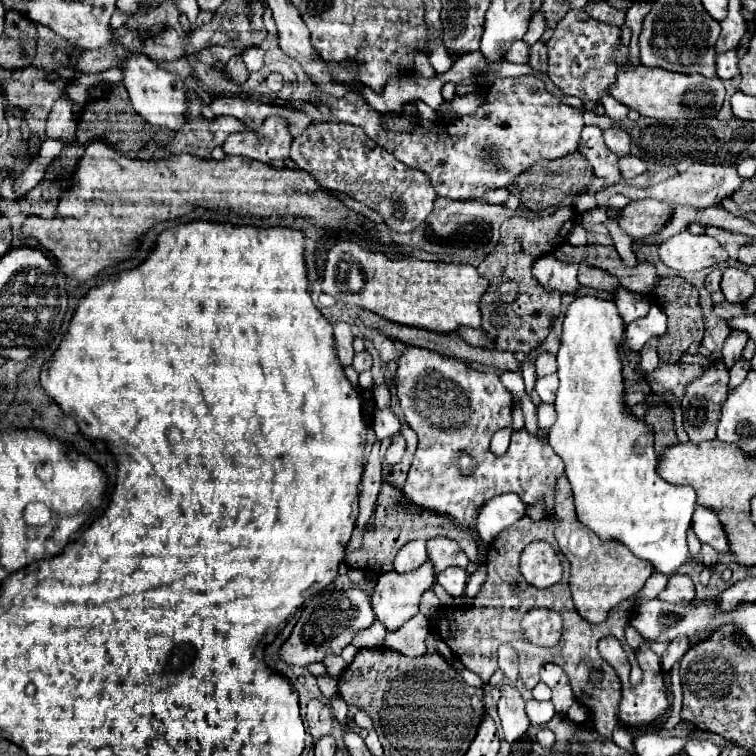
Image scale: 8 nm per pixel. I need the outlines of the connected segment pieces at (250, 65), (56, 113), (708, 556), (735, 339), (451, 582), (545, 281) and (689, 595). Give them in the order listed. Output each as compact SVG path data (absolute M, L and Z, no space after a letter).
M250 48L242 52L242 60L250 72L256 72L264 66L264 50L262 48Z
M62 96L54 102L54 106L48 114L46 136L74 142L76 140L74 132L76 132L76 126L74 126L74 120L72 120L72 102L66 96Z
M702 544L702 552L700 552L700 558L706 566L714 566L718 564L718 552L710 546L710 544Z
M732 330L730 336L726 338L724 346L722 346L722 358L724 358L724 364L730 368L740 356L742 356L742 350L748 342L748 334L744 330Z
M450 566L436 576L436 582L440 586L444 586L444 590L452 596L462 596L464 594L466 580L468 580L468 574L462 568L456 568L456 566Z
M546 254L546 256L538 258L532 266L532 274L548 290L576 292L576 288L578 288L578 280L576 280L578 264L568 264L568 262L556 260L554 254Z
M674 574L668 580L668 586L658 594L660 600L664 602L674 602L674 604L688 604L694 598L694 584L688 576L684 574Z

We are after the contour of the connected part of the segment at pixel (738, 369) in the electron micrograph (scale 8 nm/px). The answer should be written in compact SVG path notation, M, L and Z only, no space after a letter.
M740 358L732 368L730 368L730 390L732 390L732 386L736 386L736 384L740 384L742 380L744 380L744 376L748 374L748 370L750 370L750 362L748 360L744 360L744 358Z

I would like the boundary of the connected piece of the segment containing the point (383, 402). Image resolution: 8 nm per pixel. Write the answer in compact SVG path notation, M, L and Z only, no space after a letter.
M374 386L374 400L376 400L376 406L380 410L388 408L390 406L390 392L386 386Z

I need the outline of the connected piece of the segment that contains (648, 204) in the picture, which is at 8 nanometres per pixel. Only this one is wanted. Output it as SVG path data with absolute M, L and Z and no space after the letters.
M652 198L630 202L616 216L618 226L632 240L640 240L648 236L658 224L664 224L666 220L668 220L668 206Z

